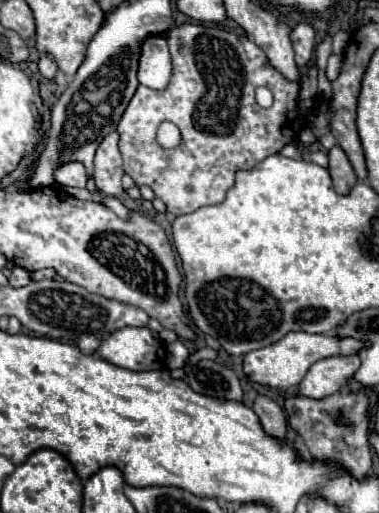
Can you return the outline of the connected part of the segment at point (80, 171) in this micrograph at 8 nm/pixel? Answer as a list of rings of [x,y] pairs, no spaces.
[[[68,163],[68,165],[62,165],[56,173],[56,183],[64,185],[64,187],[86,187],[86,181],[88,181],[88,175],[86,175],[86,169],[84,165],[80,163]]]

